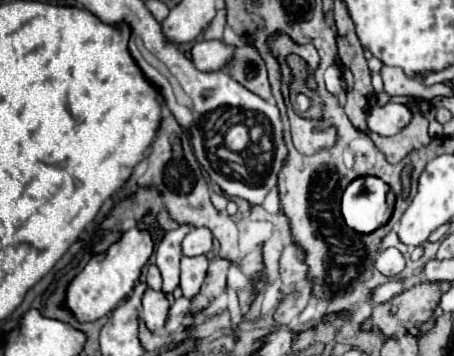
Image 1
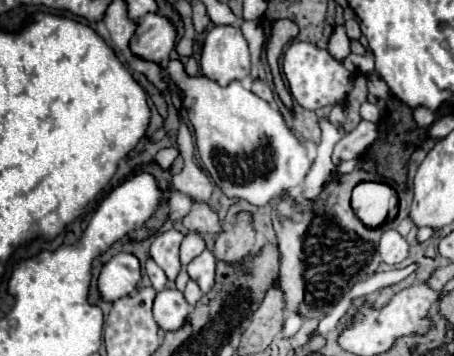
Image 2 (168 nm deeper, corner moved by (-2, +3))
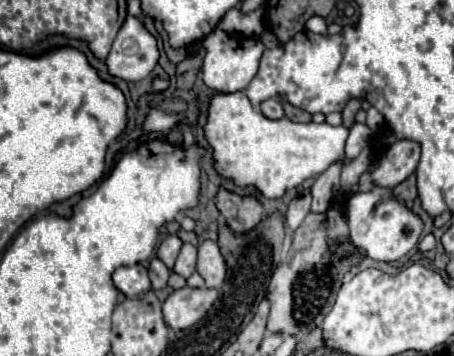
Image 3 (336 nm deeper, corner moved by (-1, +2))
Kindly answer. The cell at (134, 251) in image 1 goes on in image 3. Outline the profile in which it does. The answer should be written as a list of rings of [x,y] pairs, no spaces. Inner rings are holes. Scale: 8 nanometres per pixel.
[[[141,264],[135,266],[121,266],[113,272],[113,284],[115,288],[125,296],[137,296],[151,288],[147,270]]]

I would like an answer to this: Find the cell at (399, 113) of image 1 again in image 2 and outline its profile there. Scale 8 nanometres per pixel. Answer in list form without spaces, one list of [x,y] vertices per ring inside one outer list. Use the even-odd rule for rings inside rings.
[[[360,121],[360,125],[352,133],[346,133],[336,143],[334,153],[332,153],[332,163],[340,165],[342,161],[364,155],[364,151],[374,143],[376,137],[378,137],[378,125],[370,121]]]

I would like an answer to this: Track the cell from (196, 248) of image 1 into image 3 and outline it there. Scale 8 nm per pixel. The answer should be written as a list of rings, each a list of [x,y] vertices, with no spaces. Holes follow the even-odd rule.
[[[183,244],[181,246],[181,252],[179,252],[179,258],[175,262],[175,272],[181,274],[183,278],[189,278],[193,272],[195,272],[195,260],[197,260],[197,248],[193,244]]]

